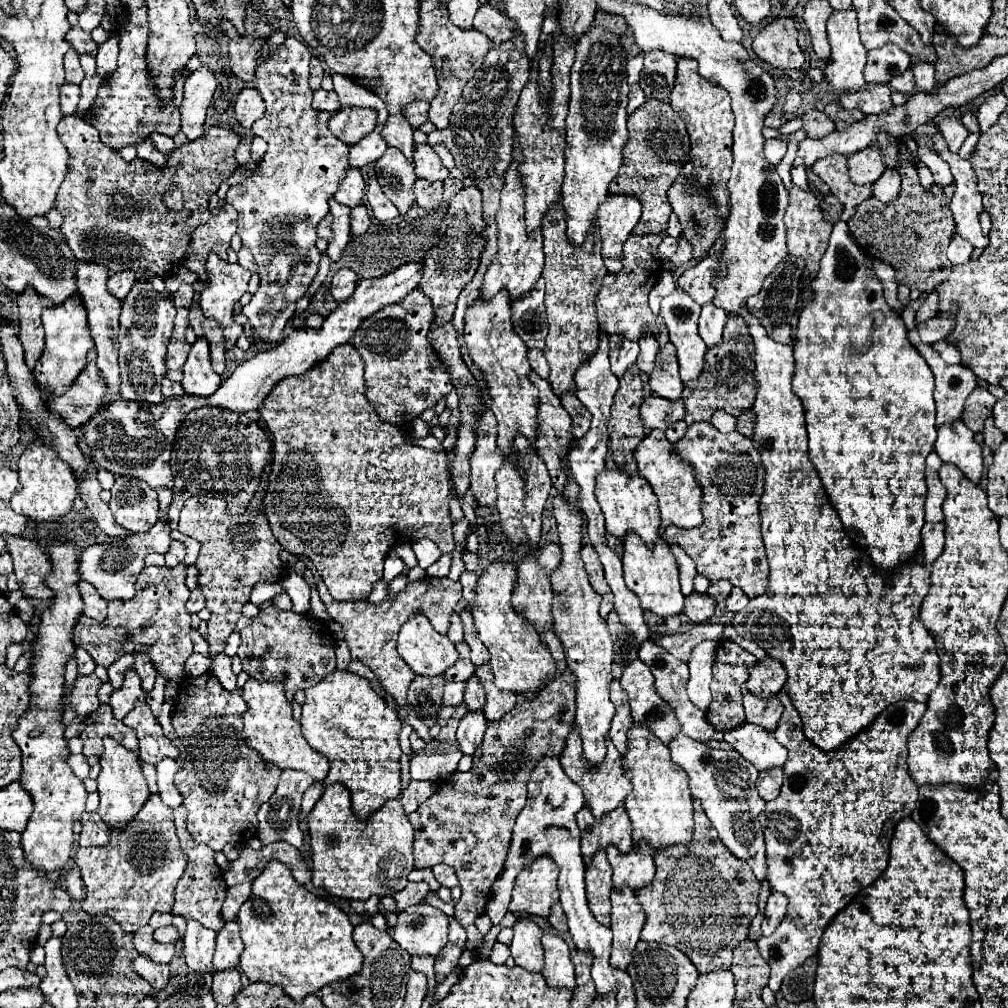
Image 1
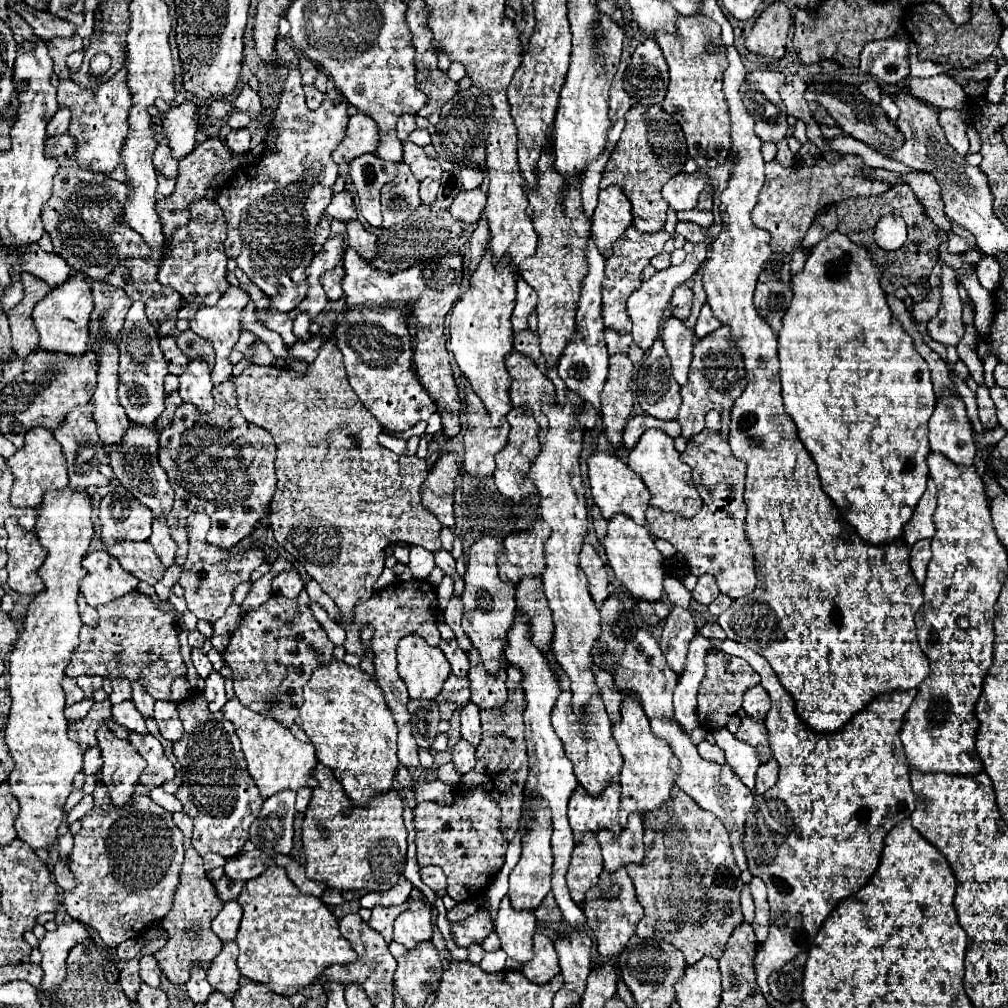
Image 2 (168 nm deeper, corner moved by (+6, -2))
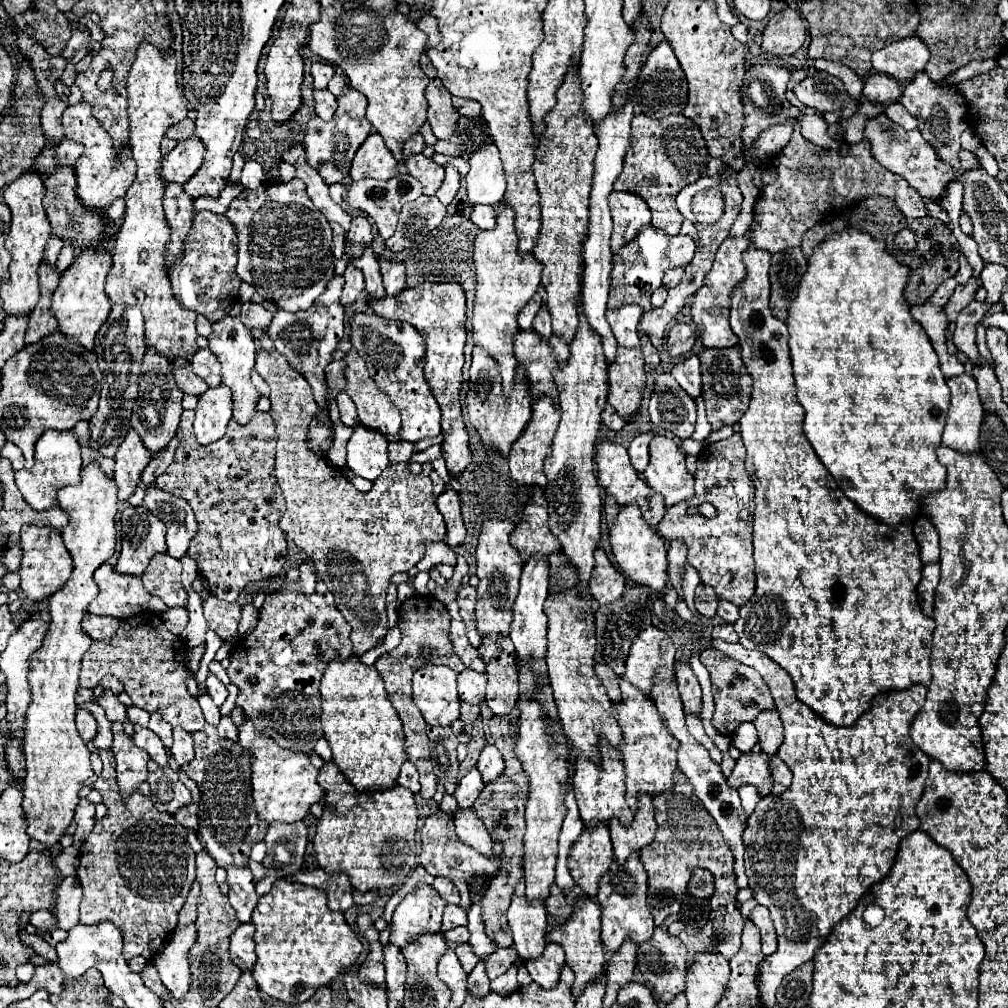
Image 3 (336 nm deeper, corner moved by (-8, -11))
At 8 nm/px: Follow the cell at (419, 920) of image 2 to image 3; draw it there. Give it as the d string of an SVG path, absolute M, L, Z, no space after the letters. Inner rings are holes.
M419 883L395 909L391 919L391 943L405 947L413 935L441 931L443 899L427 885Z

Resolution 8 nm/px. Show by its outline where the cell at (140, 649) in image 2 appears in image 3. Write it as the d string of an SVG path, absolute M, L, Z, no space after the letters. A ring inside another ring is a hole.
M143 613L135 619L121 621L121 627L111 643L91 643L83 655L81 687L93 689L105 675L115 675L125 685L125 693L137 707L149 713L159 713L173 727L195 733L203 729L205 719L197 699L189 695L185 685L185 679L189 675L189 669L185 667L185 655L187 647L181 637L171 635L157 615Z

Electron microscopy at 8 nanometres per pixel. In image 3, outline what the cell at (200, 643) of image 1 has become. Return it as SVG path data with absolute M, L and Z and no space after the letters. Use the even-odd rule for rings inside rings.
M209 675L209 679L207 679L207 693L209 693L209 697L213 699L213 703L217 707L221 707L225 703L227 695L229 695L227 689L225 689L225 685L215 675Z

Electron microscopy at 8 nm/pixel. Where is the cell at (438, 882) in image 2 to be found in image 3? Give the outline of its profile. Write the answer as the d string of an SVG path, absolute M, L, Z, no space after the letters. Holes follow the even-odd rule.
M435 877L433 889L435 889L447 903L459 905L461 897L459 897L459 891L457 891L457 887L453 885L453 881L449 881L449 879L445 879L445 877Z

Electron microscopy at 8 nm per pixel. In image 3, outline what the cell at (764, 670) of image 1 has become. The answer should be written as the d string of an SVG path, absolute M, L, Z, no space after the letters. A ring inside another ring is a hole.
M775 709L765 711L763 715L757 715L757 719L753 723L757 727L761 751L767 753L769 757L773 757L783 741L783 723L779 719L779 713Z

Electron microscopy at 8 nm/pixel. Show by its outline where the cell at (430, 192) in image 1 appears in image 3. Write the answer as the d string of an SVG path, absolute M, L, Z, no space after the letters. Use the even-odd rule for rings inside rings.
M445 165L443 169L445 169L445 181L443 181L441 189L437 191L437 197L443 205L449 205L453 201L453 197L457 195L457 191L459 191L459 179L461 177L459 177L459 173L453 165Z

